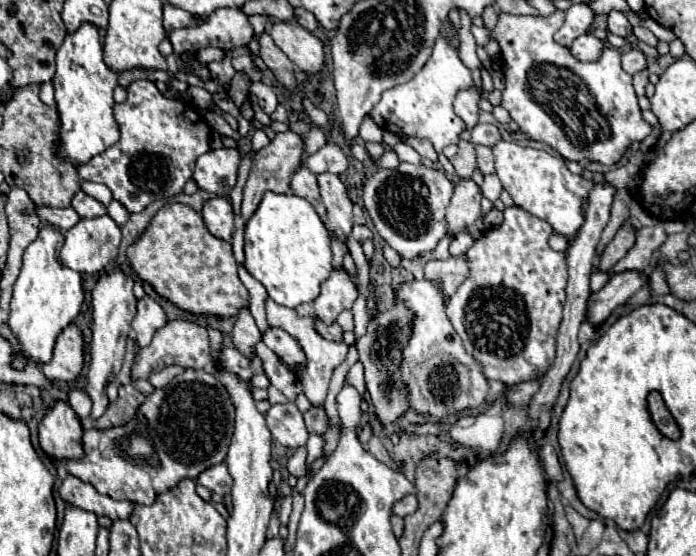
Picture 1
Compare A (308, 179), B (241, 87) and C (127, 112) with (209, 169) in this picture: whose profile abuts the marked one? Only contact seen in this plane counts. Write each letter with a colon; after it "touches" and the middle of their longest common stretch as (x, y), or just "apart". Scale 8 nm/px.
A: apart
B: apart
C: touches (196, 160)

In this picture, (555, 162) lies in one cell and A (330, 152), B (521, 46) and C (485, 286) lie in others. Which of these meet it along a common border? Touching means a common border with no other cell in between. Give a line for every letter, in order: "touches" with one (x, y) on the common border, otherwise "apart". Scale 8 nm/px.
A: apart
B: touches (560, 155)
C: touches (545, 222)

